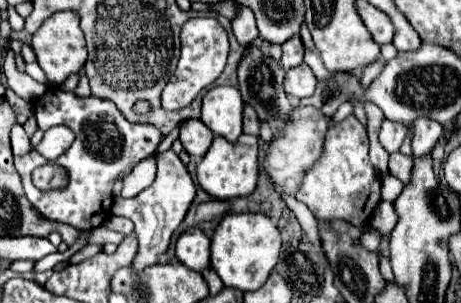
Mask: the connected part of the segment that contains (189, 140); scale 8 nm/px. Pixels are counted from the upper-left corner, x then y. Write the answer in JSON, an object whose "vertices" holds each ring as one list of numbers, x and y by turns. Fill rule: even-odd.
{"vertices":[[187,119,179,127,179,141,191,157,203,157,211,147,213,133,203,125,201,119]]}

